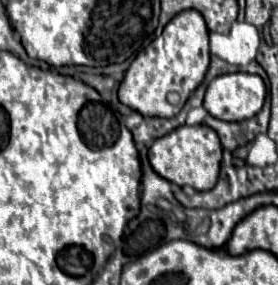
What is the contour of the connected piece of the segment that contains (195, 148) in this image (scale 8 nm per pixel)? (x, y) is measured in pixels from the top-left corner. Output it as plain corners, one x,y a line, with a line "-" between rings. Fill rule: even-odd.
185,124
153,142
153,146
149,148
149,162
151,162
151,168
161,178
177,186
191,186
195,190
211,190
219,178
221,152
223,148
215,130
211,130
205,124
199,124
199,126

